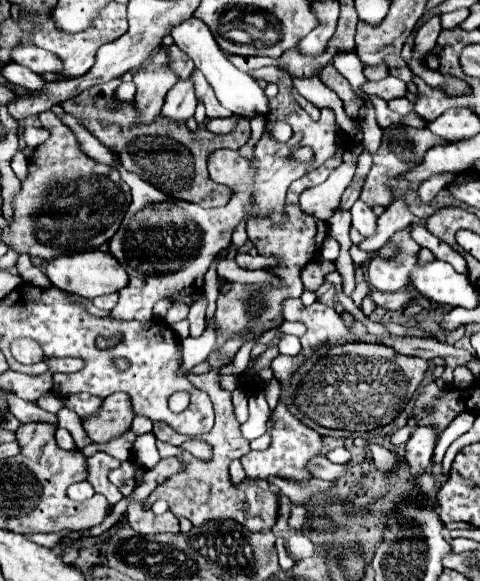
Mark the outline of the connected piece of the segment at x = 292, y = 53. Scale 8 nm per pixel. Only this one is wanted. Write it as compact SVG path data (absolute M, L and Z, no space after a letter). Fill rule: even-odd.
M295 46L285 54L283 58L279 60L273 60L275 66L281 66L281 68L287 68L291 70L295 76L311 76L315 68L324 67L328 62L332 62L332 59L337 51L330 51L330 46L326 47L326 52L319 57L309 58L300 54L299 49ZM329 51L329 52L328 52Z

